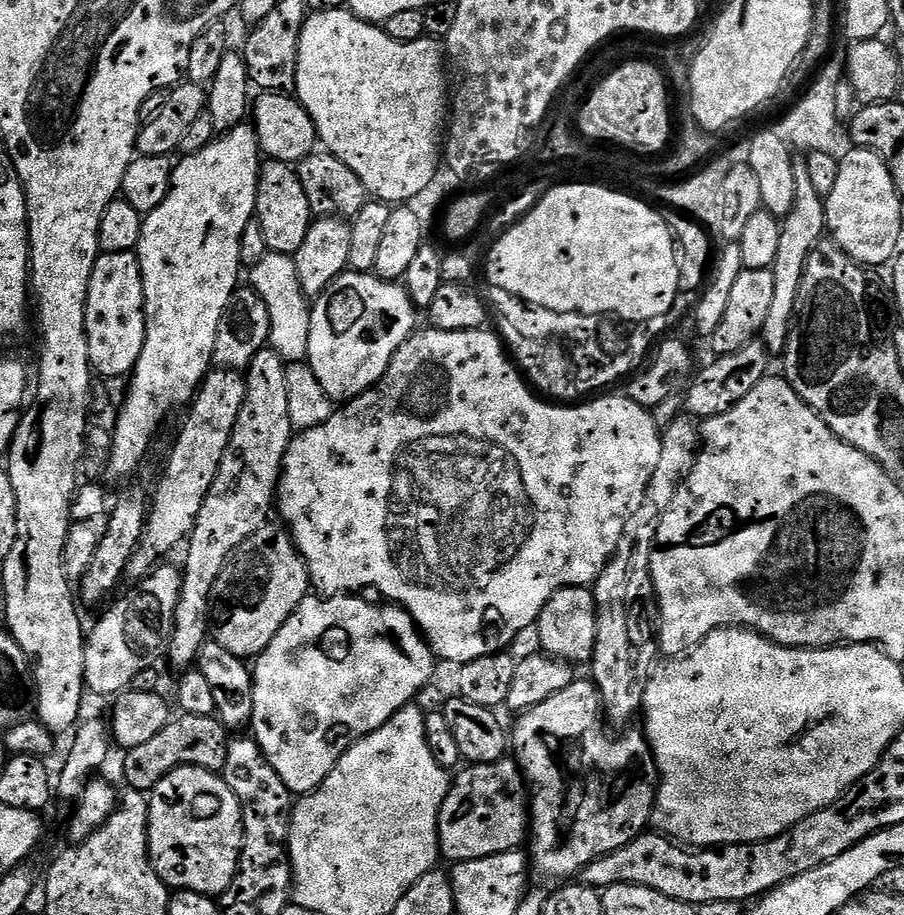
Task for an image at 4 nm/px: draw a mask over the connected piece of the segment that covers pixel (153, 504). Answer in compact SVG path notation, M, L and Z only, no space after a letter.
M213 367L192 397L192 403L187 409L188 417L168 456L164 477L157 482L156 492L154 488L151 493L144 533L128 563L127 575L133 576L133 581L145 579L158 562L167 557L164 556L167 552L174 551L179 544L181 547L192 533L198 510L202 510L202 502L206 502L210 486L214 486L218 466L222 466L222 454L226 454L230 446L230 434L234 434L234 422L238 422L242 402L246 402L245 373L235 368Z

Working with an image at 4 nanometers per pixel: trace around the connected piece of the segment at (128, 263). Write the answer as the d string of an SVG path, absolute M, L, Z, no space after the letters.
M135 251L123 252L122 254L110 254L101 252L100 256L94 262L94 272L90 274L90 286L86 294L86 342L90 346L90 362L92 371L97 377L103 378L124 378L135 369L138 358L142 354L142 346L146 342L146 318L144 317L144 275L140 269L140 257Z

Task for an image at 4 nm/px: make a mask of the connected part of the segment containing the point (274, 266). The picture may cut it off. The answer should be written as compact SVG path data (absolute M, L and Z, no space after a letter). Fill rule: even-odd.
M268 252L261 262L251 267L250 286L266 304L270 313L271 338L269 347L285 363L303 363L309 352L311 307L298 282L297 266L292 256Z

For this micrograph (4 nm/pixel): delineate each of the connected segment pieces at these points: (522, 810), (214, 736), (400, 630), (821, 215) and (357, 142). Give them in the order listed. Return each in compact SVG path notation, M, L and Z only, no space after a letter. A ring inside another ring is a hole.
M515 759L468 764L455 773L438 818L440 855L448 862L515 852L530 828L530 792Z
M186 716L169 719L168 724L150 742L129 748L124 756L124 780L133 792L151 793L153 788L176 768L204 768L207 772L223 773L230 739L229 729L216 716Z
M316 594L309 595L298 606L298 610L294 610L292 617L282 626L282 630L278 630L278 634L274 634L274 642L270 642L270 646L266 646L264 653L255 657L252 668L254 714L250 732L256 745L264 751L264 757L270 762L270 766L274 766L274 770L278 770L278 778L282 778L282 782L286 782L286 786L294 794L316 791L321 782L328 777L330 770L334 770L338 758L342 758L342 754L346 754L346 750L350 750L350 746L354 746L354 742L358 742L364 736L374 734L374 730L386 726L386 722L390 722L390 718L394 718L394 714L398 714L398 710L402 710L407 704L415 701L422 686L433 683L435 676L432 675L436 672L438 660L432 647L429 646L423 634L420 633L420 629L413 622L412 615L405 608L391 602L371 604L368 600L359 600L360 598L356 594L341 594L327 598L321 598Z
M794 159L794 206L790 214L782 218L780 229L782 239L778 242L778 258L772 263L774 274L774 298L770 305L766 326L762 326L759 339L769 353L783 353L788 345L792 320L796 316L796 303L798 302L798 286L802 286L802 274L806 270L806 262L810 254L825 239L828 219L824 209L825 197L814 190L813 179L810 178L810 170L806 170L806 159Z
M347 7L326 10L325 12L313 11L307 22L302 26L300 35L300 53L298 54L298 74L296 75L297 100L310 114L316 127L319 143L327 151L333 152L362 182L369 186L375 184L404 184L404 188L414 195L420 196L432 184L436 171L442 168L442 137L446 132L446 117L450 112L450 76L446 71L446 52L441 41L436 38L425 38L414 42L398 42L386 34L379 23L359 20Z

